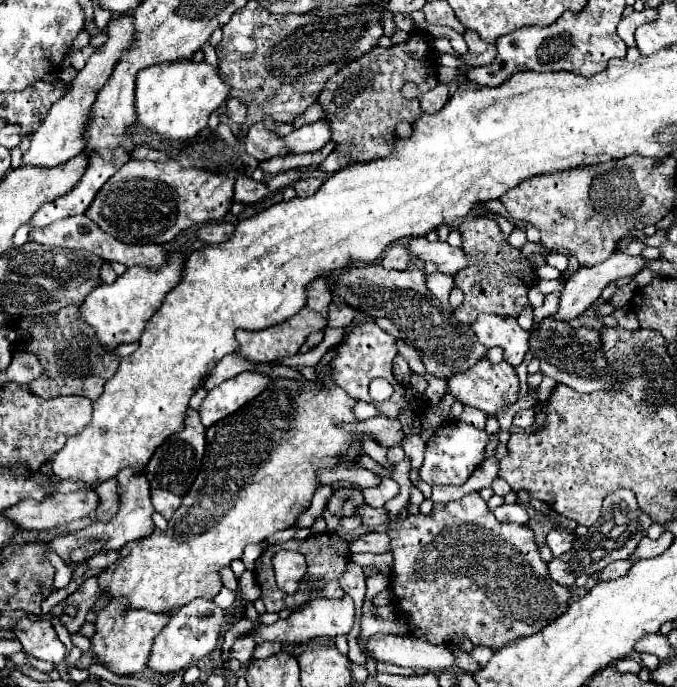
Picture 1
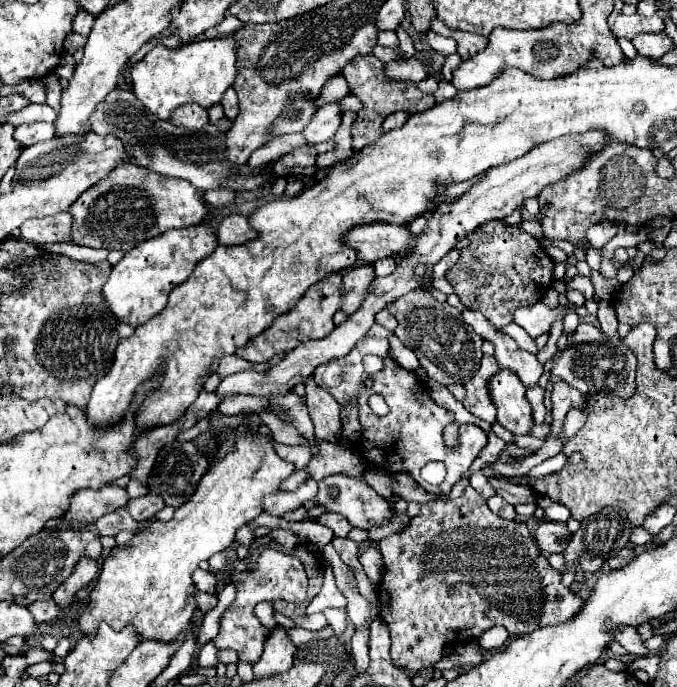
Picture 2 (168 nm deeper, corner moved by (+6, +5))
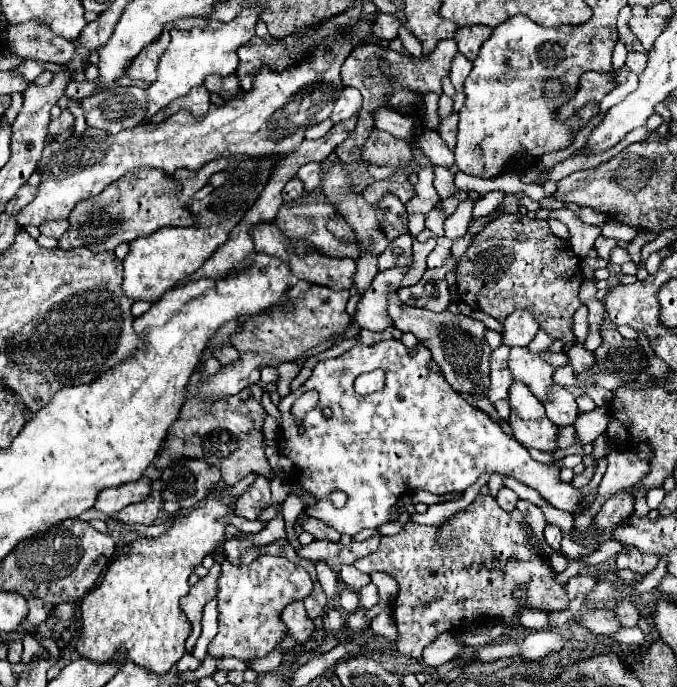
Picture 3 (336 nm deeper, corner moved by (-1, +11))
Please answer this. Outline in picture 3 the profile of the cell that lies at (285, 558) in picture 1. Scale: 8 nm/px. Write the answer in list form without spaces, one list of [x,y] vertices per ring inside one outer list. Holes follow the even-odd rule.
[[[260,556],[250,566],[234,566],[230,562],[222,562],[222,574],[218,578],[218,634],[212,642],[212,656],[214,658],[240,658],[240,660],[254,660],[264,658],[270,654],[278,642],[284,638],[284,624],[280,620],[282,610],[288,602],[304,600],[312,590],[312,580],[308,572],[284,556]]]

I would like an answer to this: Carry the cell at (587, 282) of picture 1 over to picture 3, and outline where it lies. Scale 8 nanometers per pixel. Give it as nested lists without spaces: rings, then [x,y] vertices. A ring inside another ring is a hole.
[[[528,310],[512,312],[502,326],[502,344],[506,346],[526,346],[538,332],[538,322]]]

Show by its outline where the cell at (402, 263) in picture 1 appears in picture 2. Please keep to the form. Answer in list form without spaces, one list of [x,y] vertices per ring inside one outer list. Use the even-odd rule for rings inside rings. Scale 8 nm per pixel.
[[[383,258],[383,260],[375,260],[375,264],[373,264],[373,268],[375,268],[375,274],[377,276],[387,276],[387,274],[391,274],[393,270],[395,270],[395,258]]]

